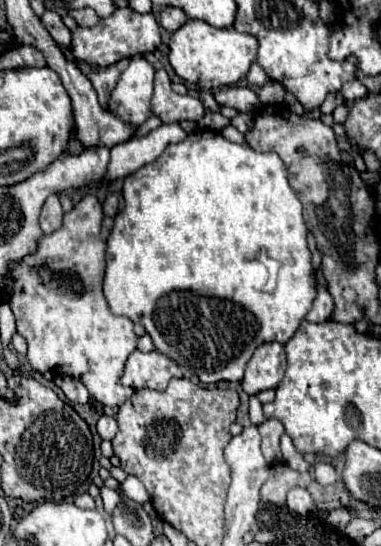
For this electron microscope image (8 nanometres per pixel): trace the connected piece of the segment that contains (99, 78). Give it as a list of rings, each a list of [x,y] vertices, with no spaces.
[[[124,59],[124,61],[120,61],[120,63],[112,65],[112,67],[98,69],[98,71],[90,69],[88,65],[78,63],[78,67],[82,69],[82,73],[86,73],[86,75],[90,77],[90,81],[92,81],[92,85],[94,85],[96,93],[98,93],[98,101],[100,101],[100,105],[102,105],[104,109],[108,109],[110,93],[112,93],[112,89],[116,87],[118,77],[120,77],[120,73],[122,73],[122,71],[128,67],[128,63],[130,63],[130,61],[128,61],[128,59]]]

